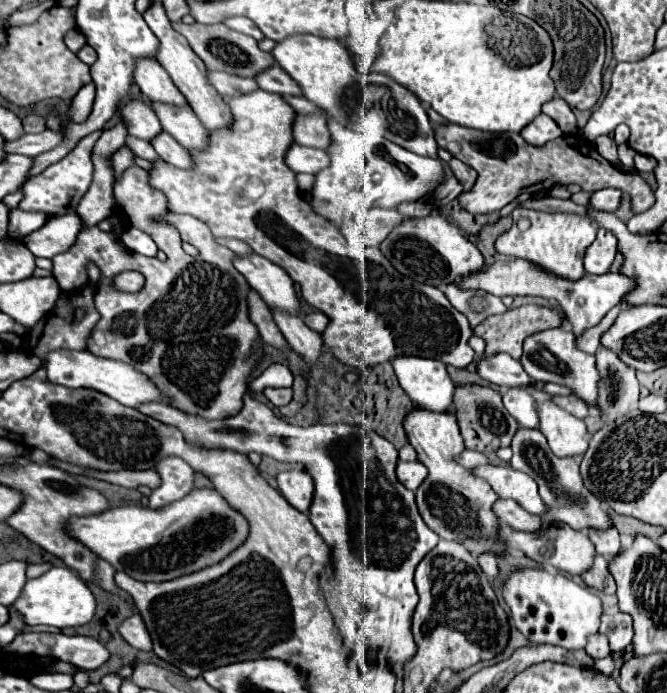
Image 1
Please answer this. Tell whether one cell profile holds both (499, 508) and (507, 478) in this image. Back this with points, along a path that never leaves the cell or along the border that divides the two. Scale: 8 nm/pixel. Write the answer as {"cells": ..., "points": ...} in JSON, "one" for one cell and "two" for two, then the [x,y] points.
{"cells":"two","points":[[499,499],[515,500],[522,508],[524,508],[526,512],[529,512],[530,514],[536,516],[541,516]]}

